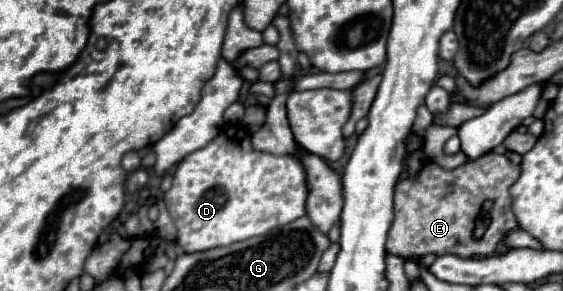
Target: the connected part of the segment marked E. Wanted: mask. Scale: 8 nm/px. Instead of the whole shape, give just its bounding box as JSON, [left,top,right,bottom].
[387,153,521,259]

